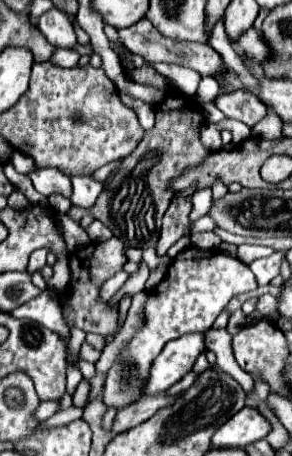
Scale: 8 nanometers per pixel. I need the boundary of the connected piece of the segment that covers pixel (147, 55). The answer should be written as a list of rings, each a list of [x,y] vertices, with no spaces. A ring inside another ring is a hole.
[[[142,17],[138,23],[134,23],[134,25],[128,27],[128,29],[120,29],[118,33],[120,33],[122,43],[124,43],[134,55],[144,57],[148,63],[164,61],[164,63],[184,65],[184,67],[196,69],[202,77],[214,77],[214,75],[218,75],[218,71],[226,71],[226,67],[228,67],[228,65],[222,61],[220,53],[216,53],[208,43],[202,45],[202,43],[188,43],[188,41],[172,41],[172,39],[166,39],[166,37],[162,37],[162,35],[148,23],[146,17]]]

